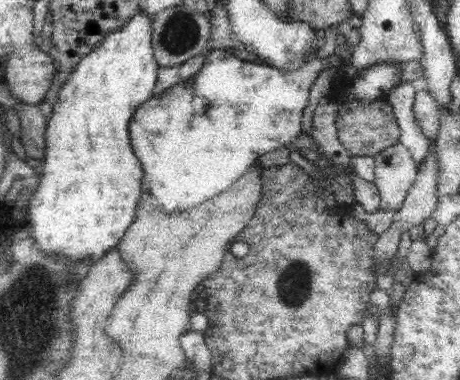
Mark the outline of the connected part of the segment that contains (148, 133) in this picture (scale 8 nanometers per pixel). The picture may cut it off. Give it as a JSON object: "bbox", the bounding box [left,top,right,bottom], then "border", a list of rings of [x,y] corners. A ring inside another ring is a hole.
{"bbox":[129,49,338,209],"border":[[[221,49],[209,51],[196,75],[151,96],[139,105],[129,121],[131,150],[138,157],[143,172],[142,189],[147,190],[153,199],[159,197],[155,205],[163,209],[187,209],[187,205],[199,205],[199,201],[207,201],[207,197],[223,193],[223,189],[227,189],[239,173],[257,165],[262,155],[289,145],[301,133],[300,119],[307,107],[312,84],[320,71],[338,67],[338,64],[334,54],[324,62],[315,58],[302,68],[284,73],[234,52]]]}

